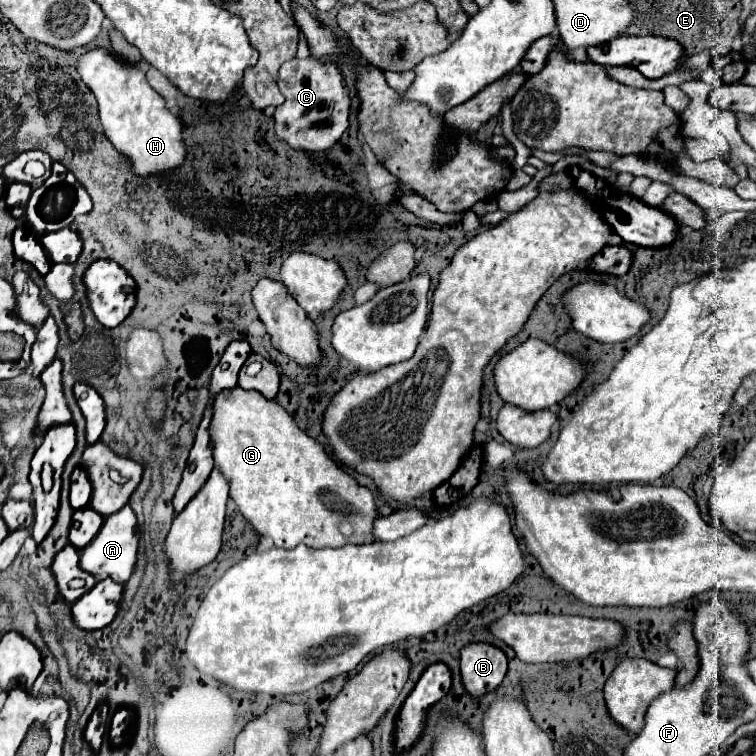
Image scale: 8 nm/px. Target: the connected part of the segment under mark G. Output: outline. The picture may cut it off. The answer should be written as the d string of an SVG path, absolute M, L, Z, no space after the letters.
M236 387L232 393L220 393L216 397L210 429L214 463L230 481L230 497L256 533L270 537L276 547L294 549L298 543L304 543L312 549L320 549L376 541L372 537L372 521L378 517L378 497L368 487L358 485L352 475L342 471L324 451L322 443L298 429L292 415L282 405L262 397L258 391Z

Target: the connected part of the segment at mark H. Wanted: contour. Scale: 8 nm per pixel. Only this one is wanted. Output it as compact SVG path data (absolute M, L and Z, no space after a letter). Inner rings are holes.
M92 49L76 65L82 81L98 99L104 133L118 153L128 157L132 173L148 179L166 175L184 163L186 145L182 141L182 121L164 107L164 99L148 85L146 75L132 65L122 65L104 49Z

